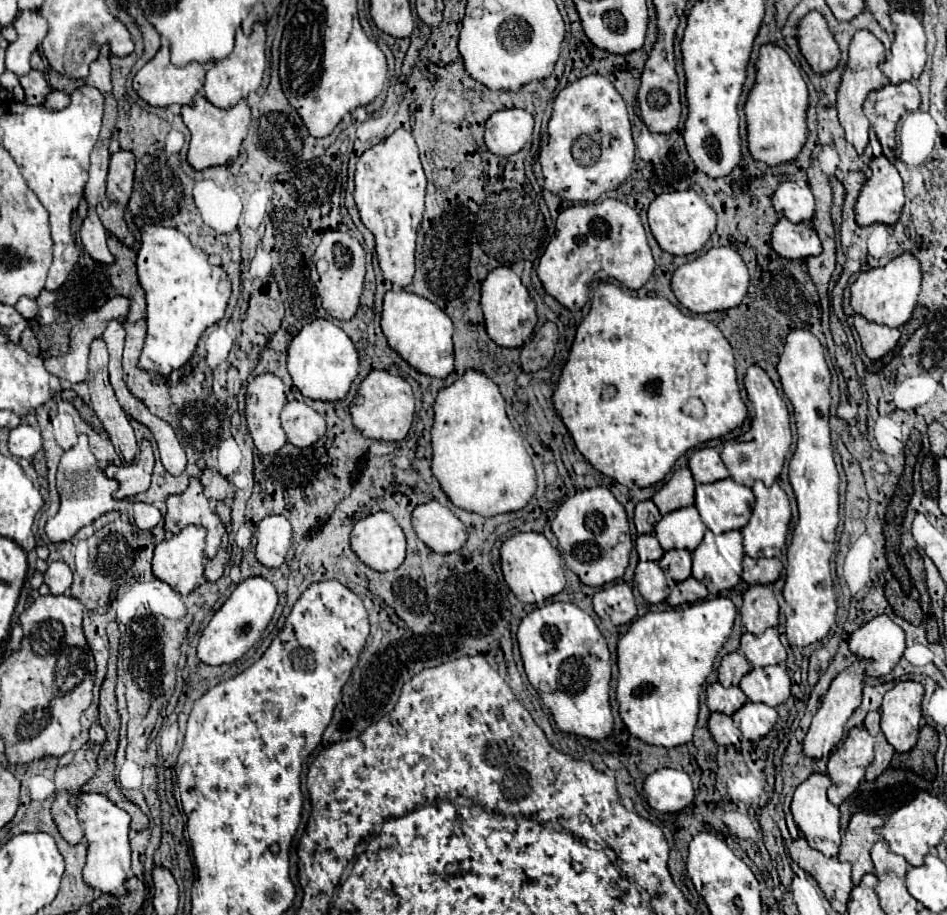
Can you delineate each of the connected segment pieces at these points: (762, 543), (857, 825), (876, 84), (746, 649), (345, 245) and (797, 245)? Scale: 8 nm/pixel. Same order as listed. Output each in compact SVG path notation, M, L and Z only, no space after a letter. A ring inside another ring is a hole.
M755 482L753 492L755 492L753 514L751 514L749 524L741 530L745 554L751 556L751 558L773 558L773 556L779 556L779 552L785 548L789 522L791 522L791 508L789 508L787 494L781 490L779 484L773 484L771 488L767 488L763 482Z
M859 812L851 818L849 828L845 830L841 848L839 848L839 860L849 862L853 868L853 884L857 886L861 876L867 872L873 872L871 862L871 848L881 838L877 830L883 826L883 820L877 814L865 814Z
M857 30L853 40L851 40L851 48L849 48L849 64L843 72L841 78L841 88L837 94L837 112L839 112L839 122L845 130L845 138L849 144L855 146L857 154L861 156L865 146L869 144L869 120L863 116L863 102L869 96L869 92L879 90L885 86L885 76L879 70L879 64L885 60L885 48L883 44L869 32L869 30Z
M769 628L759 636L745 632L741 636L741 652L747 656L747 660L755 668L769 666L769 664L781 664L787 658L785 648L779 642L777 628Z
M339 230L327 232L313 254L311 280L317 286L323 308L333 318L351 320L355 316L359 306L359 296L363 292L363 278L365 278L365 250L361 242L347 232L339 232Z
M781 218L773 228L771 244L781 258L789 260L805 260L809 256L819 256L823 250L821 240L809 220L793 224L787 218Z

